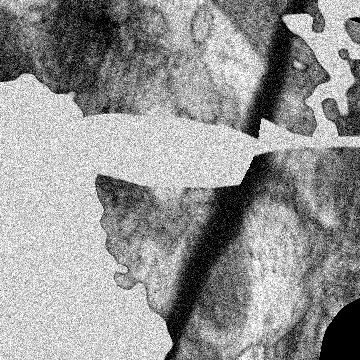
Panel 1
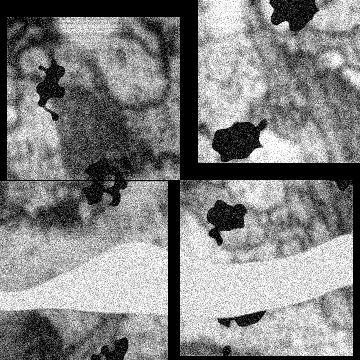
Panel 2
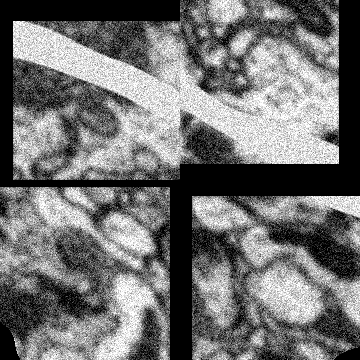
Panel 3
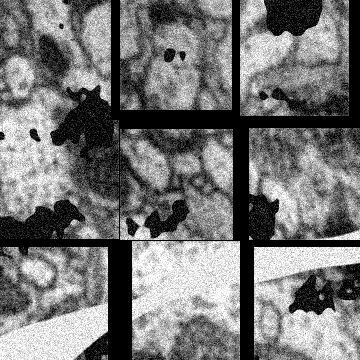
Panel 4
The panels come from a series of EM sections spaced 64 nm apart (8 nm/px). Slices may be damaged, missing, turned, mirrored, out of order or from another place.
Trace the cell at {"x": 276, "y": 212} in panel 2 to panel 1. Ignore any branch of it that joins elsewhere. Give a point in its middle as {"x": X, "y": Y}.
{"x": 153, "y": 57}

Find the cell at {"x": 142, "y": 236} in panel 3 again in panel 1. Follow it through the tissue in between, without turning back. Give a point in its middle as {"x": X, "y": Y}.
{"x": 156, "y": 107}

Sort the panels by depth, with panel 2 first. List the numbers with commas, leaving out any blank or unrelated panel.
2, 1, 4, 3

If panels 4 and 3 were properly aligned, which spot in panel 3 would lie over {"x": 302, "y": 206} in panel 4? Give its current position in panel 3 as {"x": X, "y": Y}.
{"x": 37, "y": 221}

